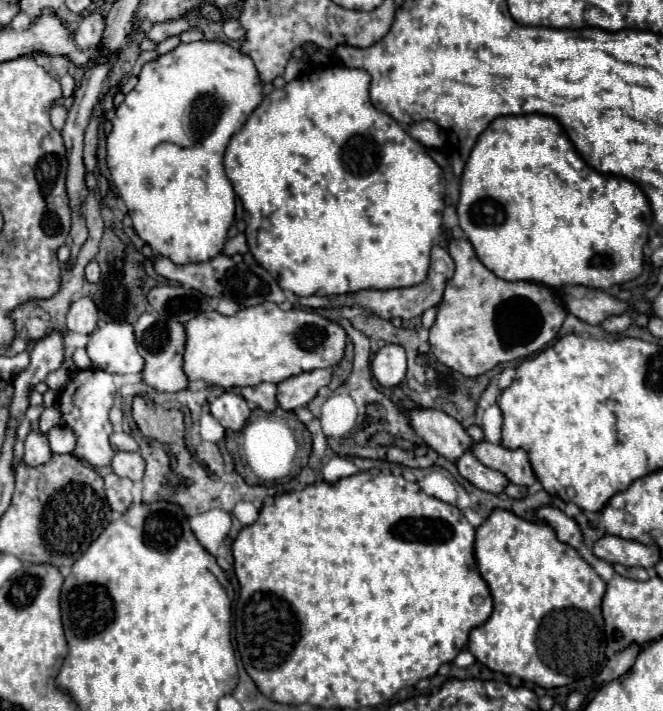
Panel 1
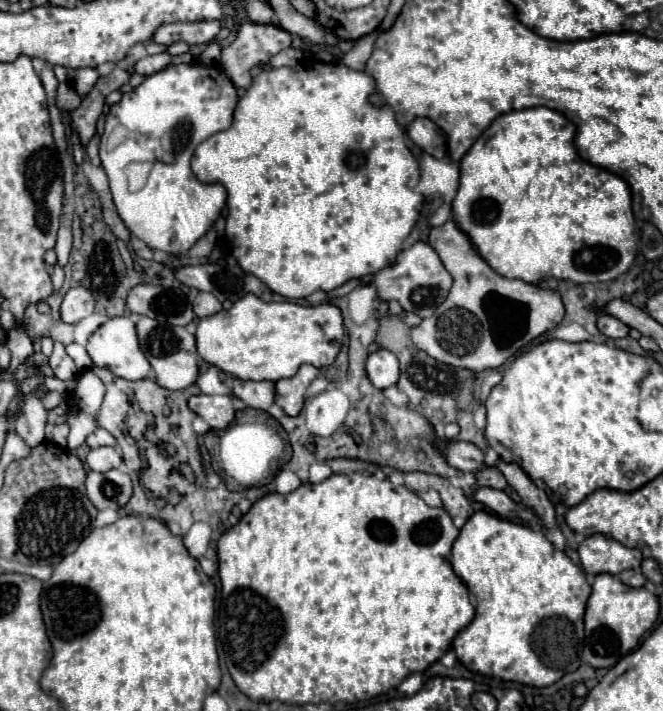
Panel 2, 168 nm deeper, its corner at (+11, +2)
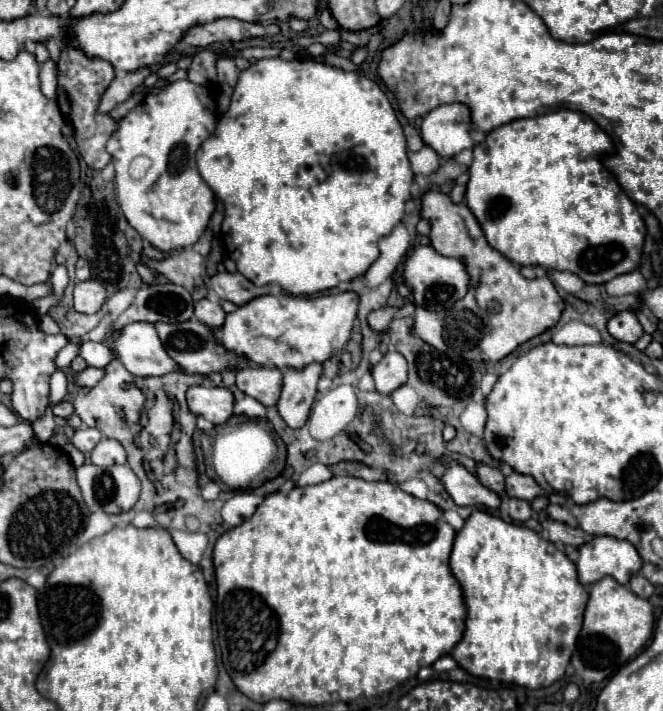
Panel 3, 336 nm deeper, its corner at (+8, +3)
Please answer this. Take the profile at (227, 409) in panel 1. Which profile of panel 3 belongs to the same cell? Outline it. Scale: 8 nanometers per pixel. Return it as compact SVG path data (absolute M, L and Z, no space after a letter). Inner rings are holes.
M192 386L186 392L188 406L194 414L204 416L212 424L226 424L234 414L234 396L228 388Z

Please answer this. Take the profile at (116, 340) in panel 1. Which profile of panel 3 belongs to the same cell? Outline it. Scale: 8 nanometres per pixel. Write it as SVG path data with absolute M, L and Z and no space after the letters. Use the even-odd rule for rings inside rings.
M132 322L120 330L112 330L108 342L112 354L134 376L164 376L178 370L176 362L164 352L150 322Z

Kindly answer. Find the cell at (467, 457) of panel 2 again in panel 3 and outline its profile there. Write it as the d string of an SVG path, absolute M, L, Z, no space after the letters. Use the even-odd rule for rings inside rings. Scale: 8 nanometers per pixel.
M476 462L476 472L478 472L478 480L480 480L486 488L490 488L490 490L494 490L496 494L500 494L502 498L506 498L506 494L504 494L504 474L502 474L498 468L492 468L492 466L488 466L488 464Z

